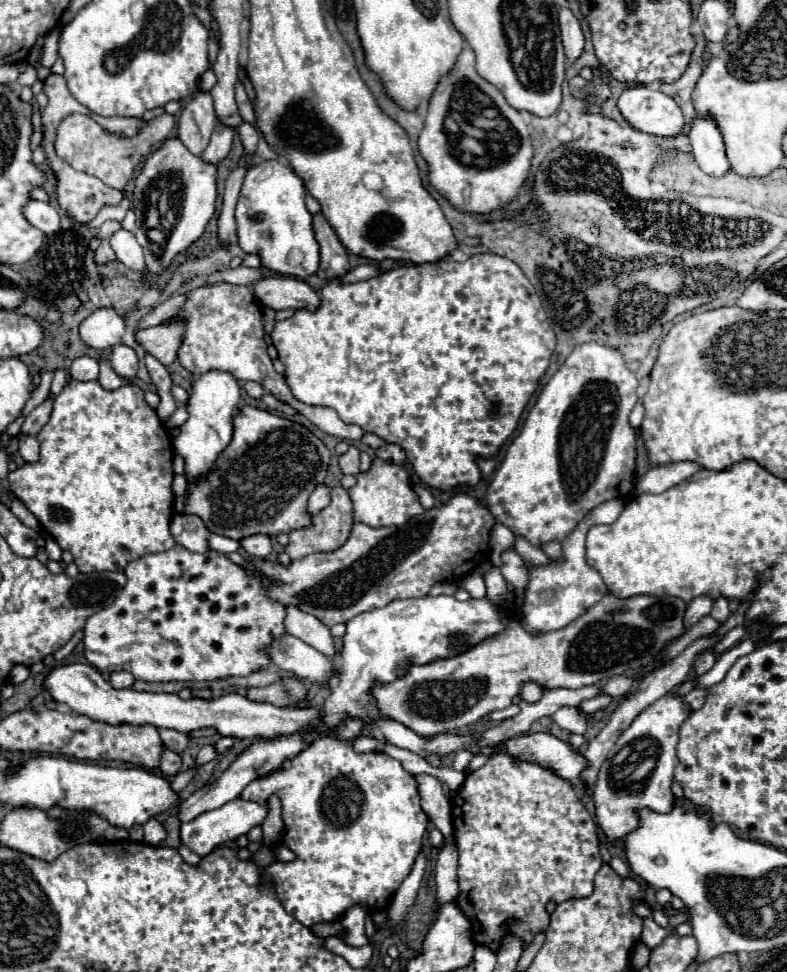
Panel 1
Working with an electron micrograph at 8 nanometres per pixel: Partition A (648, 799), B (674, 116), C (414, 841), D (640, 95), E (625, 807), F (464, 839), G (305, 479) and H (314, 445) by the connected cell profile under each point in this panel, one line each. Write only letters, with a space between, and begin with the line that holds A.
A E
B D
C
F
G H

